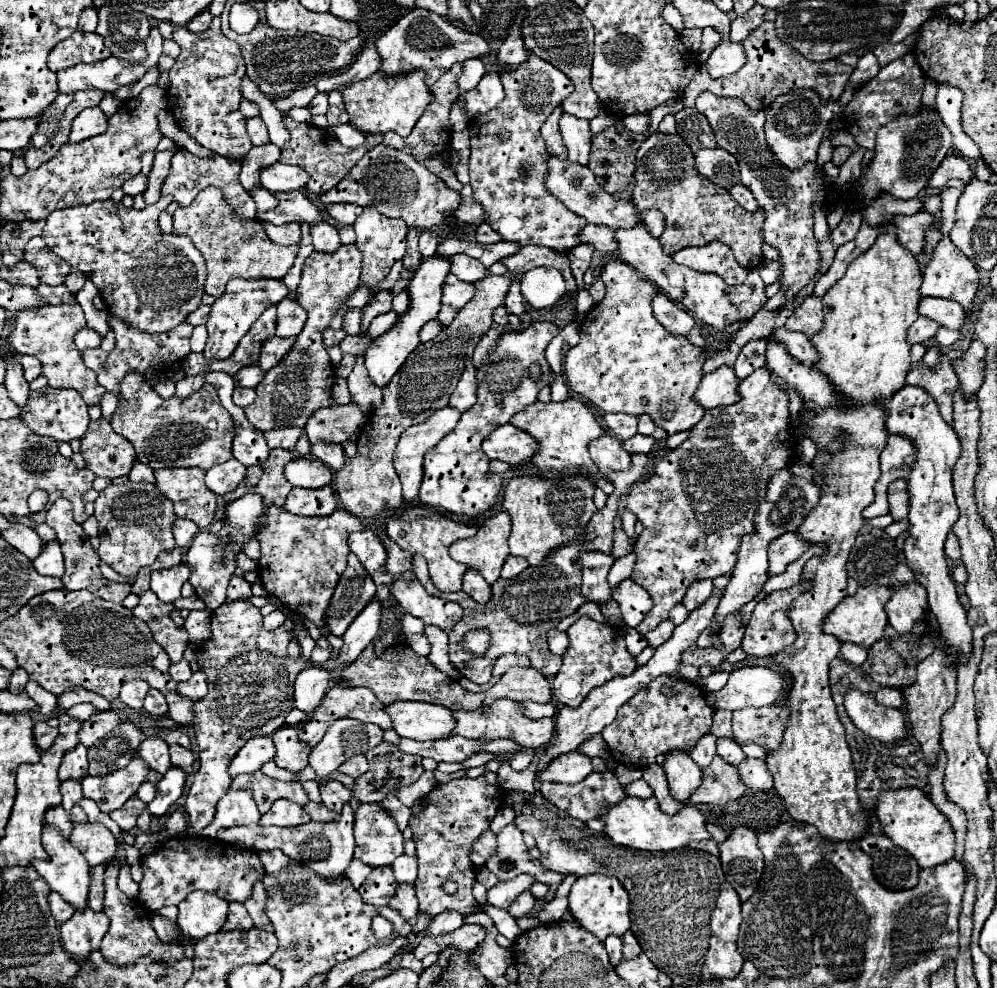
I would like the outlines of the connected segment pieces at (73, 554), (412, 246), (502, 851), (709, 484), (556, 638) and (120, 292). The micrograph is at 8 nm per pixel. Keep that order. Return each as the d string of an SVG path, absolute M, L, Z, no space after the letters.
M59 498L57 502L53 502L53 506L47 510L47 524L57 532L57 540L61 544L61 550L63 550L63 556L65 556L65 576L63 576L65 588L67 590L89 590L103 600L111 600L115 604L121 604L123 598L131 592L131 586L111 582L101 574L99 556L91 548L89 536L83 532L83 526L73 520L73 506L71 506L69 500Z
M409 228L409 232L407 232L407 252L405 252L405 258L401 258L405 268L415 268L421 262L421 254L419 254L419 246L417 246L419 232L421 230L413 230L413 228Z
M513 822L507 824L497 834L497 848L495 848L493 856L485 862L485 866L489 868L489 872L493 872L497 876L497 880L511 880L521 872L535 876L539 882L543 882L551 888L551 892L547 894L547 902L553 900L555 890L563 880L561 874L545 870L539 864L539 860L533 860L529 856L529 850L523 842L523 834L521 834L521 830L517 830L517 826Z
M767 368L755 370L739 384L741 400L731 406L719 406L713 410L705 410L701 422L691 430L691 438L679 448L665 454L665 458L657 464L655 474L647 482L637 482L629 496L627 508L637 514L639 522L645 526L643 534L635 544L637 564L631 574L639 586L643 586L651 600L653 608L637 626L639 634L647 634L659 622L667 620L669 610L679 604L687 592L687 588L695 580L717 578L733 570L737 562L739 542L745 534L753 532L751 518L755 514L757 502L763 502L767 492L769 478L789 466L791 458L795 458L795 436L789 434L789 398L787 394L773 384Z
M549 630L547 634L547 644L549 644L549 650L557 656L563 656L567 646L569 646L569 638L565 632L559 632L559 630Z
M169 196L143 210L103 200L51 212L41 238L57 256L85 272L101 292L109 314L149 334L169 332L199 308L205 260L187 236L163 234L157 216L173 202Z

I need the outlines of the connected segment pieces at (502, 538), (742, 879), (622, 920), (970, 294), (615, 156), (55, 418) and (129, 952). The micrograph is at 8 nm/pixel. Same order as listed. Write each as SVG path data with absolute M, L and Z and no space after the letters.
M505 512L487 518L479 532L471 538L457 540L449 554L453 560L477 570L489 584L499 578L501 566L509 556L507 538L511 534L511 518Z
M747 826L733 828L729 838L719 846L719 858L725 878L737 890L741 902L745 902L757 890L763 874L763 854L757 846L757 834Z
M589 874L579 876L577 882L571 886L569 892L569 912L579 922L581 928L595 934L599 940L605 940L607 936L623 936L629 926L629 894L621 886L621 882L613 876L601 876L601 874Z
M945 228L945 238L937 246L933 258L927 262L923 270L923 284L921 284L921 296L937 296L937 298L947 298L959 302L965 310L971 308L971 302L977 294L979 288L979 270L973 266L965 254L961 254L949 240L949 230Z
M611 126L593 138L587 166L609 194L627 190L635 170L635 154L643 140L643 134L633 134L623 126Z
M41 388L41 390L31 390L29 392L29 402L25 408L21 408L21 420L29 426L39 436L49 436L53 440L63 440L71 442L73 438L81 438L87 432L89 424L89 414L87 414L87 404L75 390L59 390L59 388Z
M109 864L105 870L105 906L103 912L109 918L109 930L101 942L101 952L105 956L107 962L113 964L133 964L137 958L141 956L151 956L155 960L163 960L165 964L173 964L177 960L181 960L185 956L183 948L177 944L167 944L161 942L151 926L151 912L145 910L145 906L141 906L141 902L137 902L135 898L127 898L119 888L117 888L117 874L119 874L119 866Z

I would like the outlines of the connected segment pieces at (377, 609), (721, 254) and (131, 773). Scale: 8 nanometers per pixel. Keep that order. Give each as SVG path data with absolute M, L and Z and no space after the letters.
M377 600L369 602L367 608L353 620L353 624L347 628L343 636L343 646L339 650L337 660L341 664L351 664L359 658L359 654L375 642L379 634L379 620L381 620L381 606Z
M711 242L701 248L679 250L673 254L673 260L697 272L719 274L729 286L743 284L747 278L747 268L735 262L733 250L729 250L729 246L725 246L723 242Z
M135 752L135 758L129 762L127 768L115 770L107 776L83 778L83 796L95 800L101 812L109 814L111 810L121 808L137 792L137 788L147 780L147 772L147 762Z

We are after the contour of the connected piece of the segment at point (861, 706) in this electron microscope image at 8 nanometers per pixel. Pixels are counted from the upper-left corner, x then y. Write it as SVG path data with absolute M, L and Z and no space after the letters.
M849 690L845 694L845 710L859 730L877 738L885 746L895 746L907 736L903 712L897 708L879 706L869 694Z

